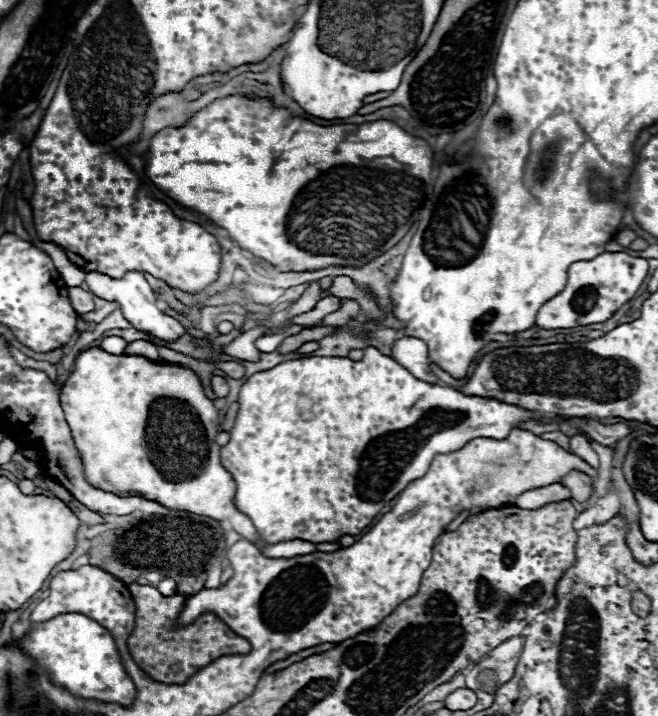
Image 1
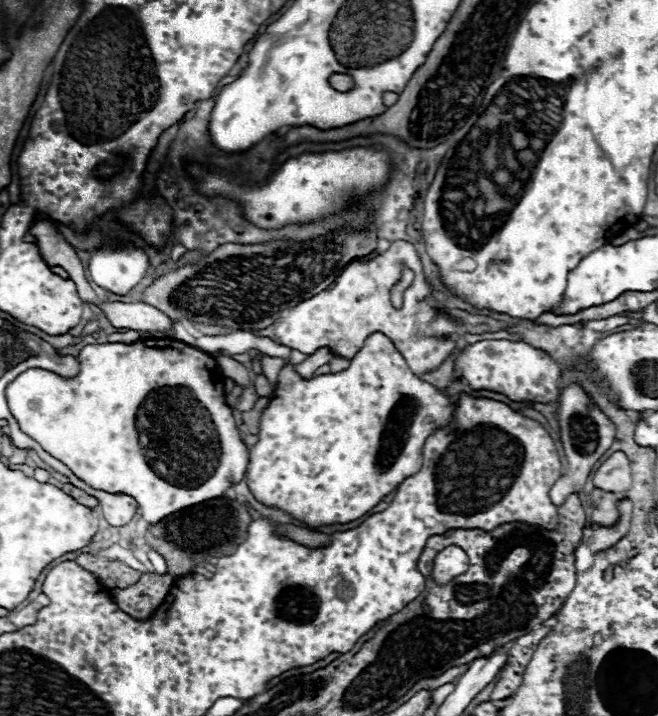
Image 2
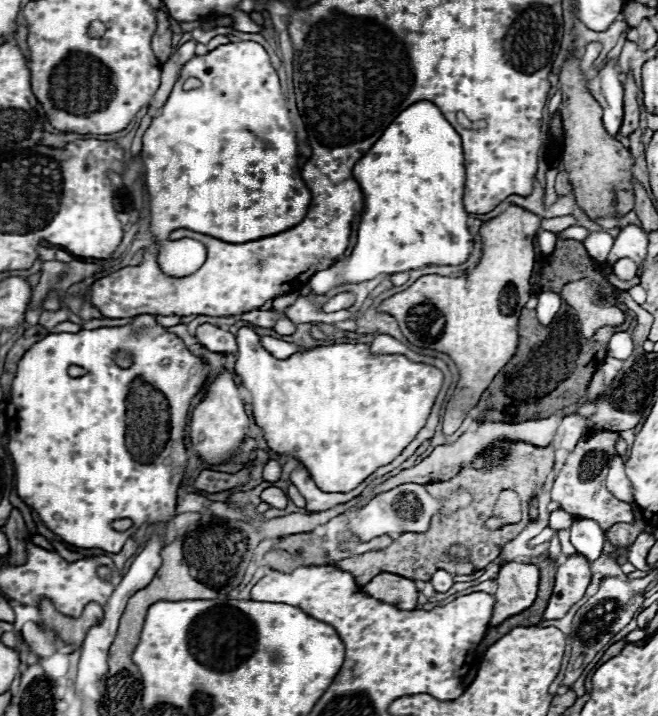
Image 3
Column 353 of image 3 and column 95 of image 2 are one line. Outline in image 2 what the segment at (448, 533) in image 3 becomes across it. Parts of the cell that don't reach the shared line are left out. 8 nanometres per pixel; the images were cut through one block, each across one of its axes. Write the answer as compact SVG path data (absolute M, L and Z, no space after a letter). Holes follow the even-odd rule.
M80 554L76 558L76 562L98 576L98 580L106 586L106 588L126 588L134 582L140 580L140 572L136 572L134 568L122 564L122 562L110 562L110 560L100 560L96 556L90 554Z

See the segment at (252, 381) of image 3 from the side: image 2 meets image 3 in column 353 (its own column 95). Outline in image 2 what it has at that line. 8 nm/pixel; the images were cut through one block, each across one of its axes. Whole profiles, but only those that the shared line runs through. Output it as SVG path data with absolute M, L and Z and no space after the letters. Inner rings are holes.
M146 338L146 340L138 340L134 344L122 344L122 342L88 344L88 346L82 348L82 352L78 356L78 362L80 362L78 376L68 378L68 380L60 378L54 372L42 370L42 368L30 368L30 370L22 372L20 376L16 376L16 380L12 380L8 384L6 400L8 400L10 412L18 420L20 428L30 438L38 440L38 444L46 452L50 452L50 456L62 460L80 480L90 484L94 490L134 496L134 500L138 502L138 506L142 510L144 520L148 524L156 524L158 520L162 520L164 516L168 516L172 512L178 512L182 508L200 504L202 500L212 500L214 496L224 496L224 492L230 486L238 484L244 478L246 464L248 464L248 448L240 438L240 432L238 432L234 416L232 416L232 408L226 404L226 398L224 398L226 396L224 394L224 380L226 378L220 372L218 362L210 354L206 354L206 352L194 348L194 346L188 346L188 344L180 342L180 340L174 340L174 338L154 338L154 340Z

